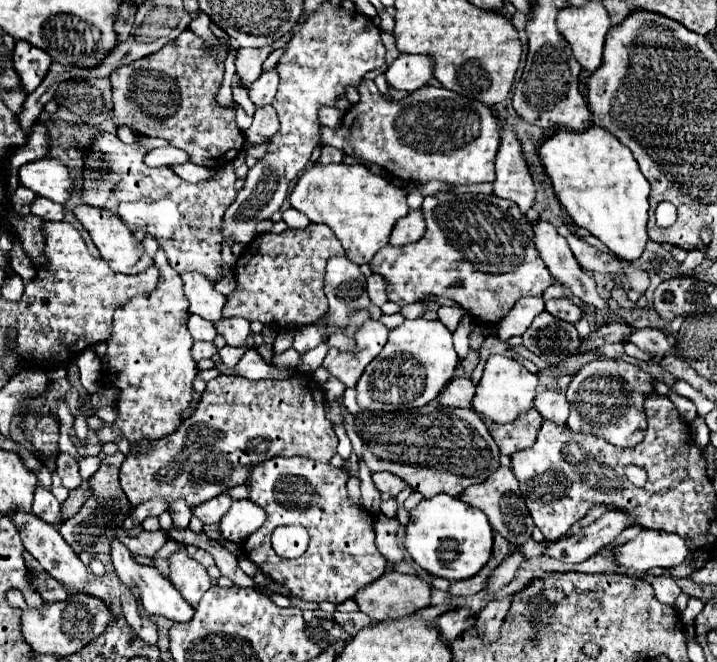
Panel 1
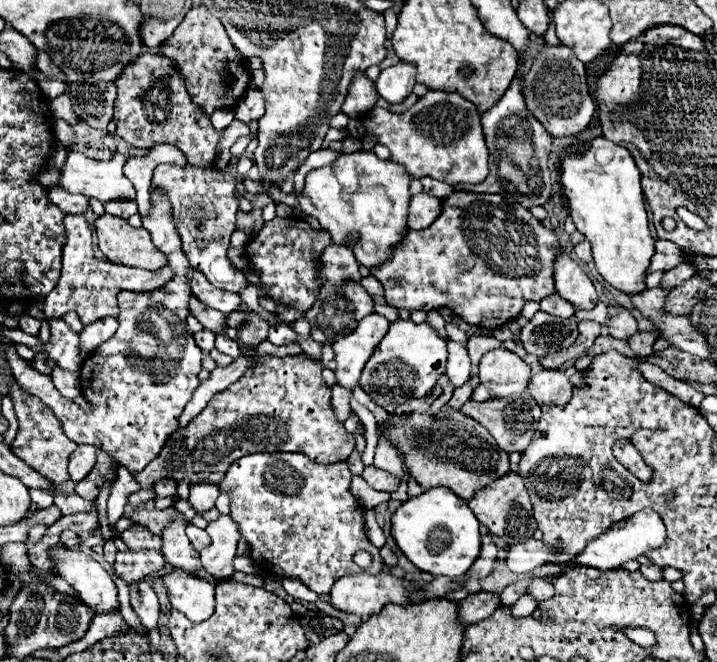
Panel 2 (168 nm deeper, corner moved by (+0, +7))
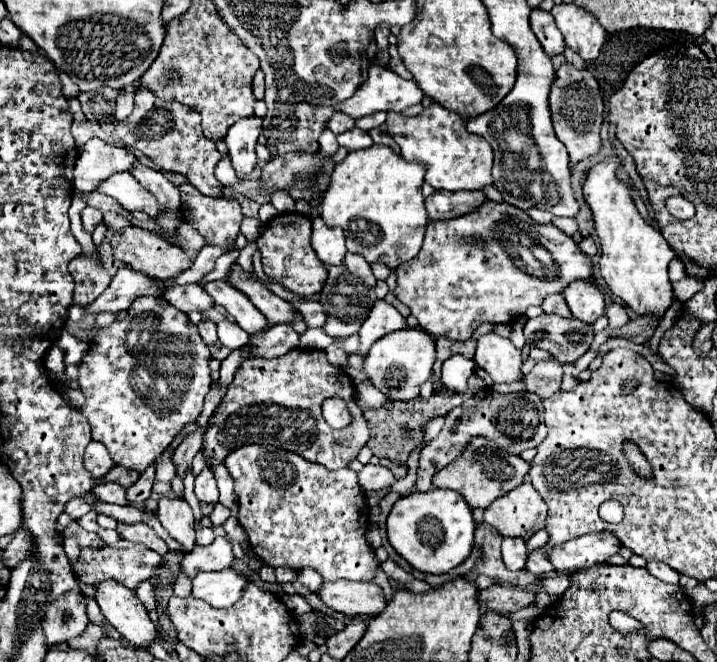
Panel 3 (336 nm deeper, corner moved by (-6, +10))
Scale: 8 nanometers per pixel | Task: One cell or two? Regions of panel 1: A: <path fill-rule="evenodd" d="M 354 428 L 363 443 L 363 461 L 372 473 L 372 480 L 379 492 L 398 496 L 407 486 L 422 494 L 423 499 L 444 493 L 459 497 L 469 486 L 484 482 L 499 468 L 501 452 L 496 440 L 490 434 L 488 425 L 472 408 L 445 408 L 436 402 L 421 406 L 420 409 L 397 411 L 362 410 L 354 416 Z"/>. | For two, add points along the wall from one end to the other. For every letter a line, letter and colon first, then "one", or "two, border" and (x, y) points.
A: two, border (373, 473), (380, 470), (391, 472), (401, 477), (409, 485)

